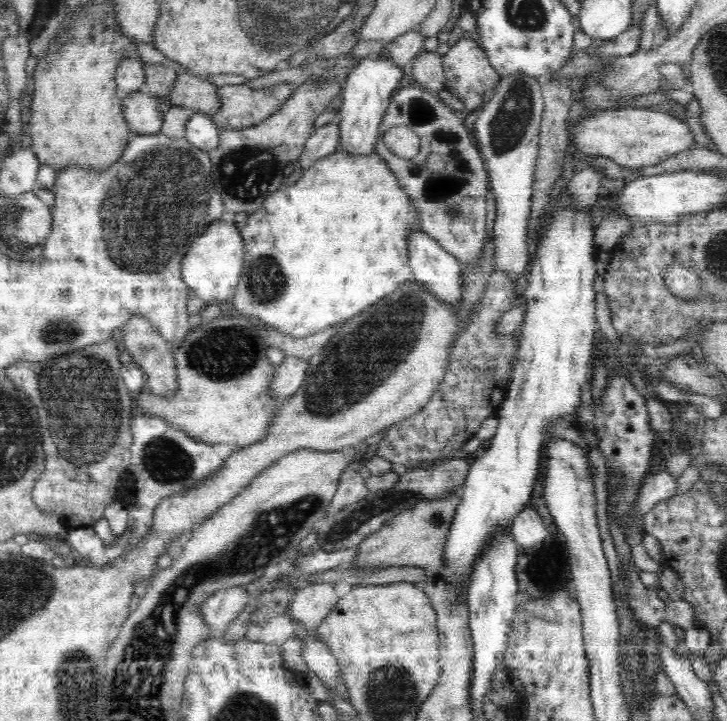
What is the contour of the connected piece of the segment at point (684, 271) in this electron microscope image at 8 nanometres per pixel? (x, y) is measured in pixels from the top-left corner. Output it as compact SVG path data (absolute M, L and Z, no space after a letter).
M677 264L670 266L664 274L665 287L673 293L674 296L683 298L683 300L698 300L702 296L702 281L690 270L690 267Z

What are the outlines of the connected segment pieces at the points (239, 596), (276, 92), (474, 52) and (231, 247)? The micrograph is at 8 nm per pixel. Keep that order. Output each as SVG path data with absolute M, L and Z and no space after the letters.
M225 588L224 590L215 592L200 608L201 616L205 617L205 623L209 625L209 630L215 634L222 635L227 626L244 610L248 602L248 591L242 588Z
M248 84L222 85L217 87L220 108L211 115L211 119L220 130L240 130L266 120L268 116L276 114L283 104L291 97L292 84L274 84L266 88L250 88Z
M461 38L448 48L443 57L445 72L445 86L454 96L458 96L465 104L466 112L475 112L485 103L486 96L490 90L494 90L501 76L490 66L486 53L481 49L479 41Z
M218 219L189 245L181 262L181 275L192 295L202 298L207 304L226 302L236 292L243 264L244 245L239 228L234 223Z

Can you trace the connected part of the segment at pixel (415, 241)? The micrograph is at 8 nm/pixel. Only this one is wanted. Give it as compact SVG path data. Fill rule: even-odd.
M414 231L408 236L409 263L414 271L414 279L430 294L436 295L438 299L446 303L448 307L454 307L457 311L461 307L461 292L464 288L464 267L463 264L444 247L438 243L435 238L427 235L424 231Z

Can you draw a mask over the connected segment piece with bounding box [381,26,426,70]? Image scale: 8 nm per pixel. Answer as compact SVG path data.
M416 26L414 30L410 30L410 32L406 32L406 34L390 41L388 46L381 51L390 57L390 61L394 61L394 65L398 65L403 70L405 66L423 52L424 40L426 38L423 38L419 26Z

